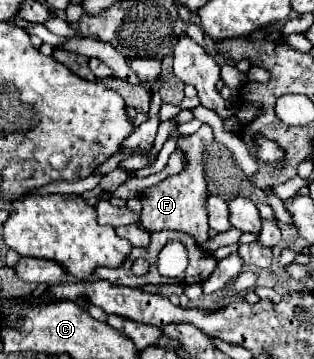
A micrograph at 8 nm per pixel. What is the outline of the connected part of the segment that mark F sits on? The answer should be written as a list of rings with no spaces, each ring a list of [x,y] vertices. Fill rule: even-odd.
[[[203,124],[195,134],[191,136],[179,136],[177,140],[177,150],[183,152],[185,156],[185,168],[175,174],[169,176],[161,182],[157,182],[155,186],[149,186],[141,192],[141,204],[143,204],[143,212],[141,212],[141,224],[149,230],[149,232],[157,232],[157,230],[177,230],[177,232],[185,232],[189,236],[195,238],[197,244],[203,244],[209,238],[209,224],[207,224],[207,182],[203,176],[203,156],[207,152],[207,146],[213,144],[213,130],[211,126]]]

